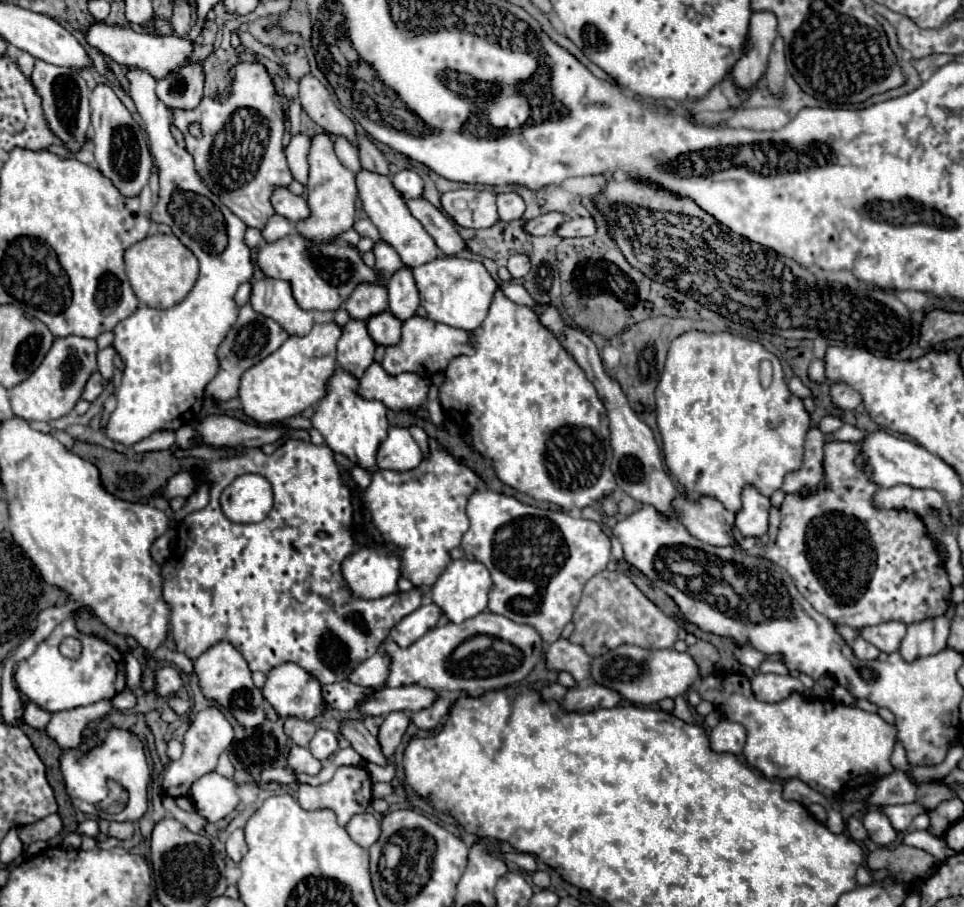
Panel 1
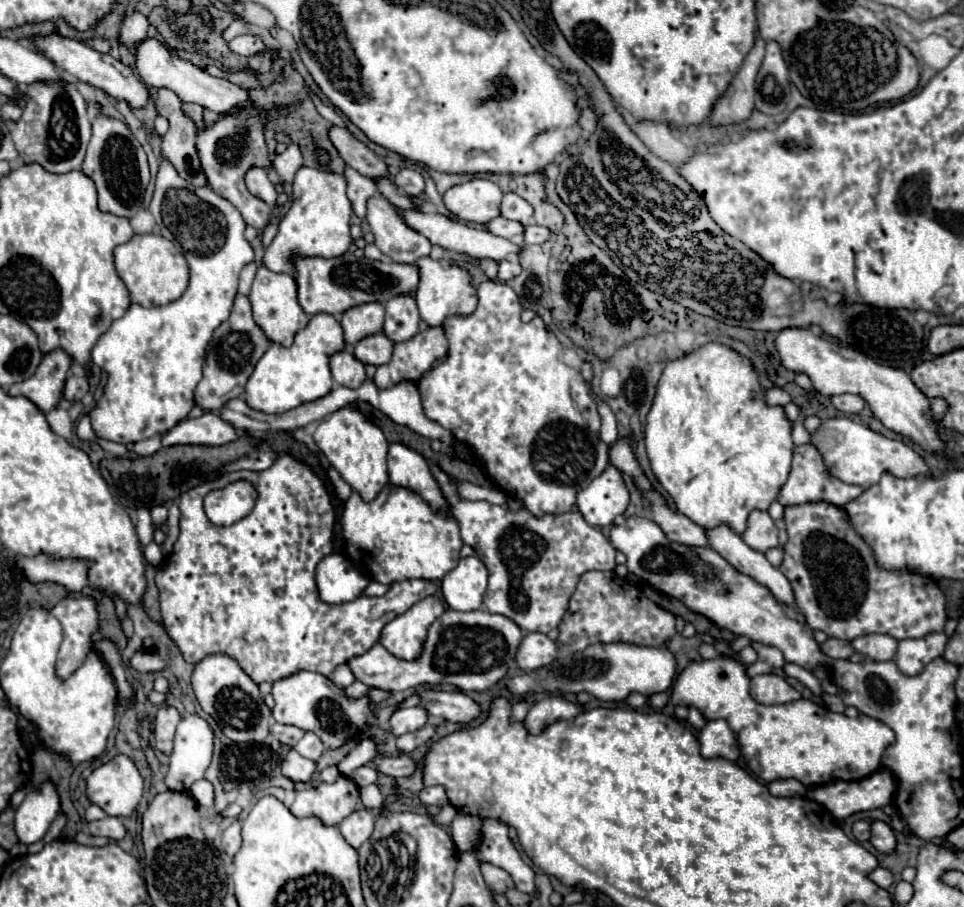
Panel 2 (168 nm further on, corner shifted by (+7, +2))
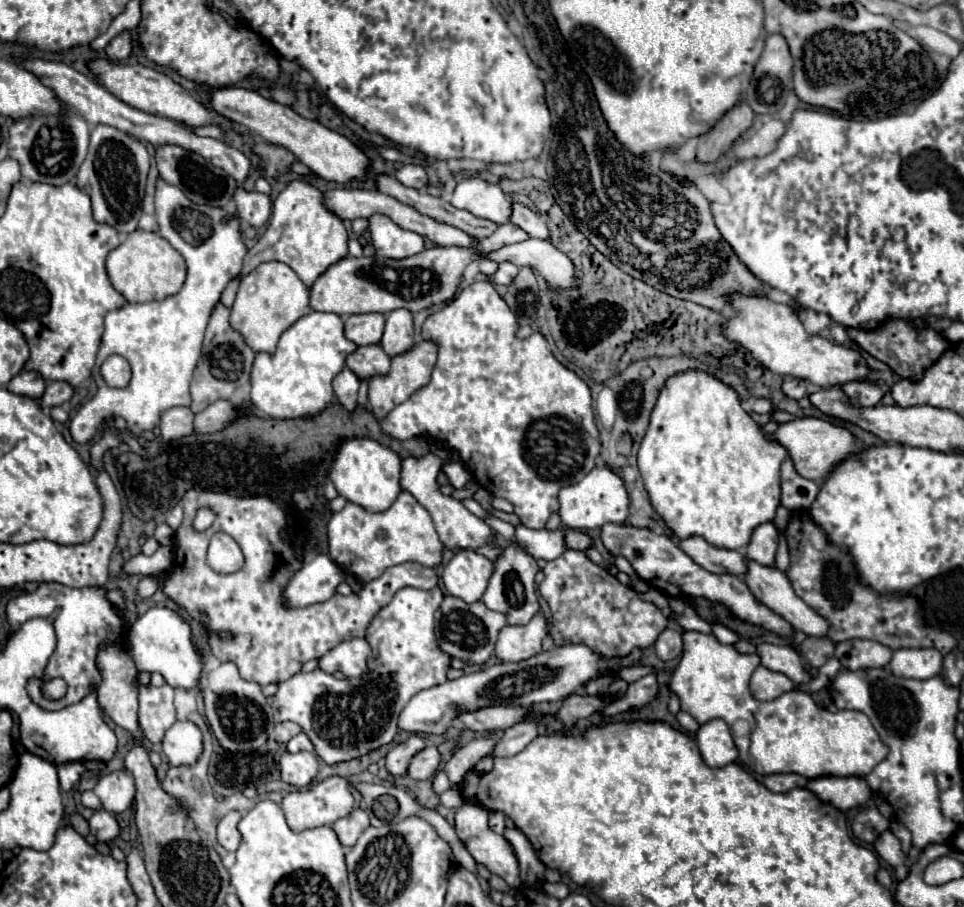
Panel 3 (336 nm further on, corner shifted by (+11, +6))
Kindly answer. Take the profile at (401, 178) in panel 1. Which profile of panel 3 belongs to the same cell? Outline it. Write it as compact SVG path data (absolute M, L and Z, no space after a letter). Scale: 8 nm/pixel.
M406 164L400 170L396 170L396 180L400 180L404 186L410 186L416 190L428 186L428 174L418 164Z

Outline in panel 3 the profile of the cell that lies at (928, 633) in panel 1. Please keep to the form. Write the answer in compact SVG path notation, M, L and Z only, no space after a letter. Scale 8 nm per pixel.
M900 648L890 660L894 676L928 680L942 670L942 654L934 648Z

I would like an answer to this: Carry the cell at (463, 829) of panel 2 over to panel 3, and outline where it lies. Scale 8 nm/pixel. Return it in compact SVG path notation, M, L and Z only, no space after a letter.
M462 806L456 814L456 832L458 838L462 840L462 844L466 846L466 850L472 854L472 858L480 864L484 864L492 874L498 874L500 878L506 880L506 884L510 888L516 888L520 884L520 866L518 866L518 858L514 848L510 846L510 842L502 836L490 830L488 826L488 810L480 808L480 806Z

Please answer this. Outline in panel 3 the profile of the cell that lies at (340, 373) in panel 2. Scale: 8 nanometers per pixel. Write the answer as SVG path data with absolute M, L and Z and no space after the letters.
M344 368L344 370L334 378L336 402L338 402L344 410L348 410L348 412L354 412L354 408L356 408L358 386L360 386L360 380L358 380L356 374L352 374L348 368Z

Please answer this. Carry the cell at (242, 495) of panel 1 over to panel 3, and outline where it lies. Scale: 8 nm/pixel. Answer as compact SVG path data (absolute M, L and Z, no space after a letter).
M200 508L196 510L196 516L194 516L194 522L192 522L192 528L196 532L202 532L206 528L210 528L210 524L214 522L214 514L208 510L208 508Z

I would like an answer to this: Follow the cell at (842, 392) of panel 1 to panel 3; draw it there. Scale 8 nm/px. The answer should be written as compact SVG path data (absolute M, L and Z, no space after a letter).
M856 380L842 386L850 402L856 406L876 406L884 398L884 390L868 380Z

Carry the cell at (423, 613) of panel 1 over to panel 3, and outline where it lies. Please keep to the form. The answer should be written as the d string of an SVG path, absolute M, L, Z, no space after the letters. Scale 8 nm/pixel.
M402 588L396 592L394 600L384 606L376 618L372 620L368 632L366 632L366 642L370 644L370 656L368 656L368 670L350 680L338 680L332 674L326 674L322 670L314 672L298 672L292 678L284 680L278 684L278 692L274 694L274 720L276 722L296 722L304 730L304 734L310 738L314 744L316 756L324 764L338 764L346 760L360 758L364 754L370 754L378 750L380 746L390 744L396 734L398 734L398 716L404 710L404 706L410 702L414 694L420 690L432 688L436 684L444 684L448 678L450 662L452 658L446 652L440 652L440 646L436 644L434 636L434 612L442 604L442 590L430 588L430 590L420 590L420 588Z

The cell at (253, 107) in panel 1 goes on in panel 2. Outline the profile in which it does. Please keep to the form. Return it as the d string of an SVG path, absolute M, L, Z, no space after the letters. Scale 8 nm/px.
M256 106L252 110L238 108L236 112L222 114L214 124L206 124L198 128L196 150L200 152L200 164L204 168L204 174L208 176L208 186L218 196L226 198L234 208L238 208L246 224L254 226L256 230L262 230L270 218L272 206L252 196L244 184L244 172L248 172L248 168L264 168L266 172L274 170L264 138L262 110Z

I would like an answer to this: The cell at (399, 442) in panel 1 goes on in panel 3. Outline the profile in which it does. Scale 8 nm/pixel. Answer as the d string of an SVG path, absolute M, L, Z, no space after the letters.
M426 454L424 458L406 458L406 460L402 460L402 480L400 480L400 484L406 492L410 492L430 512L430 516L434 520L434 526L436 526L436 532L440 534L440 540L442 540L444 548L446 550L456 550L456 548L478 550L484 544L496 542L498 534L486 522L482 522L472 512L468 512L462 506L462 502L458 502L454 498L448 498L440 492L436 476L438 476L442 466L444 466L444 460L436 454Z

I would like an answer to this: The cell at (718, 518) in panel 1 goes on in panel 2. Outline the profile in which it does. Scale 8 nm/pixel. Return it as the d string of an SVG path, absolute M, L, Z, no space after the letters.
M720 524L716 528L704 530L708 536L708 546L714 548L720 556L724 556L738 572L752 576L756 582L770 588L770 592L784 604L794 604L794 592L786 576L774 568L762 552L756 552L744 540L728 528L728 524Z

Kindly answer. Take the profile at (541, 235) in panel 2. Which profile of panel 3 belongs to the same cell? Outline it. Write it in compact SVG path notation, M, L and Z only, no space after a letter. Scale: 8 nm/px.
M516 224L498 226L496 232L484 240L474 240L472 248L444 248L436 246L424 250L416 256L402 258L402 260L388 260L388 258L344 258L330 266L312 286L310 290L310 306L320 312L332 312L338 316L352 316L352 314L368 314L368 312L392 312L396 308L408 308L412 314L426 310L434 304L444 304L454 298L464 268L474 262L482 260L490 252L520 242L524 232L516 228Z

